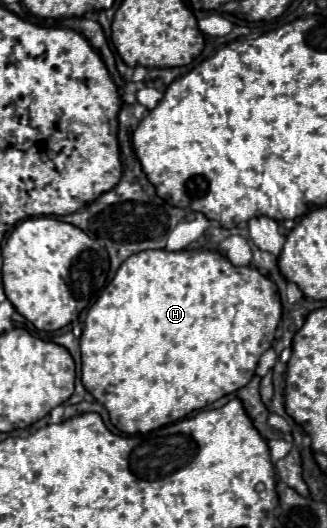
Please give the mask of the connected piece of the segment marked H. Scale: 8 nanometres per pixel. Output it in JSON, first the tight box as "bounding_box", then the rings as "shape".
{"bounding_box":[80,249,280,435],"shape":[[[150,249],[134,253],[88,309],[80,337],[82,383],[108,409],[114,427],[128,435],[148,433],[244,387],[254,377],[260,355],[274,341],[280,315],[278,291],[256,267],[236,267],[216,251]]]}

